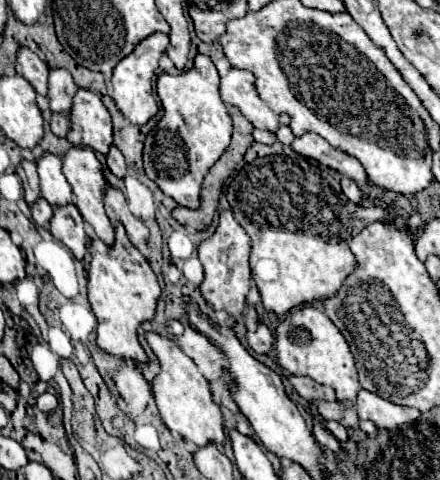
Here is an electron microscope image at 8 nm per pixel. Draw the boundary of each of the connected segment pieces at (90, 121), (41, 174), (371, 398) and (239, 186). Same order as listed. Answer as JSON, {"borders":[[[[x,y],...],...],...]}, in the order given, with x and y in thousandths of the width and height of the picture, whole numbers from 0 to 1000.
{"borders":[[[[177,185],[164,202],[164,227],[155,240],[159,273],[150,290],[177,306],[205,306],[232,323],[255,302],[255,252],[245,227],[227,202],[200,185]]],[[[100,319],[91,331],[82,331],[86,373],[91,373],[91,402],[114,427],[150,427],[164,423],[164,394],[141,360],[141,331]]],[[[827,810],[814,819],[809,848],[814,848],[814,869],[823,877],[845,877],[859,894],[873,894],[873,898],[895,898],[895,894],[914,890],[918,881],[936,881],[936,877],[955,873],[950,852],[895,844]]],[[[605,323],[555,344],[518,385],[514,415],[536,460],[573,498],[568,560],[586,594],[595,635],[605,648],[618,648],[627,656],[655,652],[686,631],[709,631],[718,623],[764,615],[764,606],[782,594],[782,581],[809,556],[791,498],[814,490],[850,456],[877,452],[868,431],[832,435],[823,427],[800,427],[773,394],[768,365],[686,323],[677,323],[673,331],[645,323]]]]}

